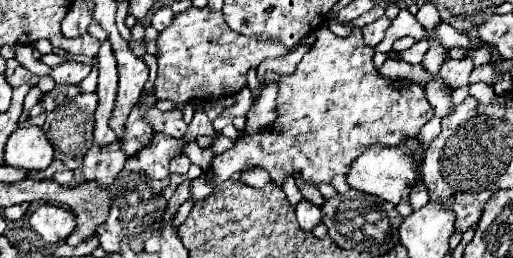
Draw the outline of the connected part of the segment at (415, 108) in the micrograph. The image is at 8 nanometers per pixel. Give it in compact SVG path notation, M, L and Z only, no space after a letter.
M322 24L314 30L314 34L316 42L312 50L300 60L296 72L288 76L272 76L272 80L276 80L280 88L276 100L276 120L258 134L242 134L230 150L214 156L210 170L204 170L190 182L190 198L194 202L202 202L244 166L262 166L278 186L282 186L284 178L298 172L306 184L318 188L320 184L330 182L336 174L346 174L350 170L350 164L364 152L368 144L398 144L402 136L418 136L422 126L434 116L434 110L428 104L424 88L420 84L410 82L406 86L398 86L396 80L378 74L376 66L372 64L374 50L364 44L360 28L354 28L354 32L350 32L347 37L340 37L326 24Z

